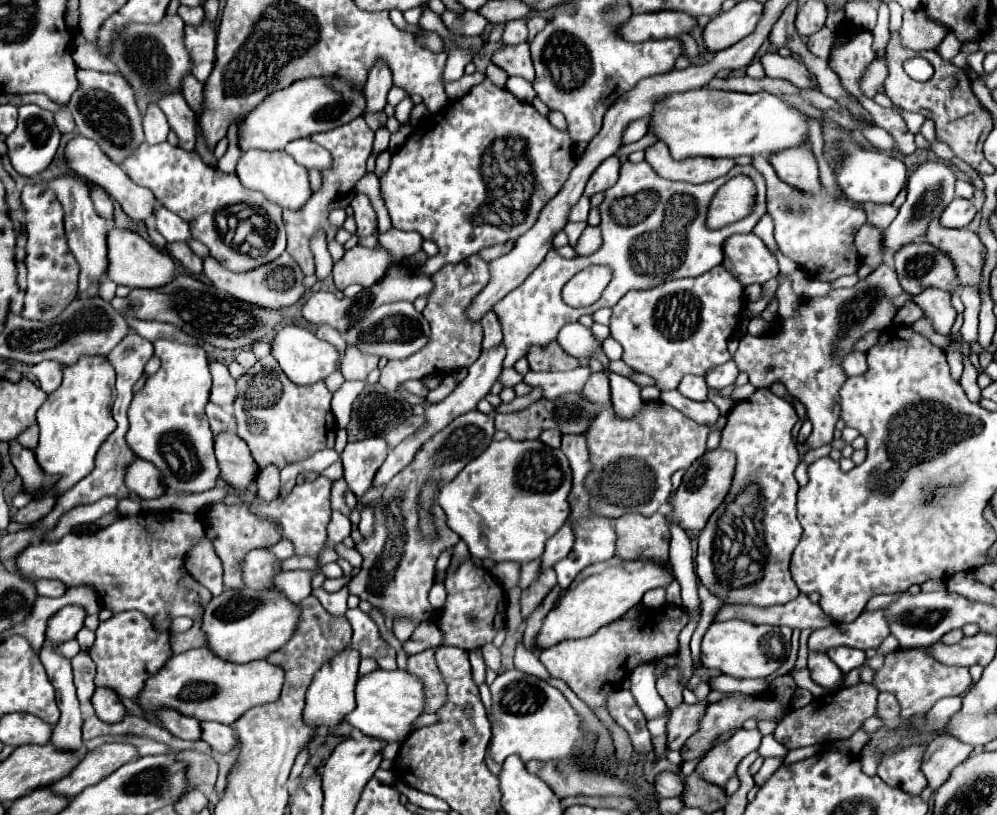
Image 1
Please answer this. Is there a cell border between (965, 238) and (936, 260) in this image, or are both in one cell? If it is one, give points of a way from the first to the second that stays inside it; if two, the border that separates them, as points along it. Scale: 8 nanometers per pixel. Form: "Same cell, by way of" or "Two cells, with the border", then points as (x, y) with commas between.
Two cells, with the border (925, 239), (927, 243), (934, 245), (937, 249), (947, 254), (951, 263), (955, 266), (958, 285)

